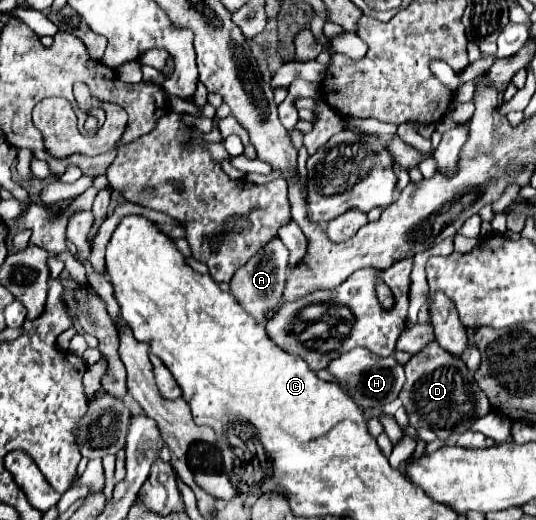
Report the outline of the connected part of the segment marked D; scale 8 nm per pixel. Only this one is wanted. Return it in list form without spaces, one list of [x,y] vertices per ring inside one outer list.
[[[432,342],[428,350],[414,354],[406,364],[406,386],[400,392],[400,400],[408,410],[410,426],[432,428],[440,440],[446,440],[450,434],[470,430],[478,418],[484,418],[490,412],[490,402],[476,386],[476,380],[466,368],[464,360],[452,358],[452,354],[448,354],[436,342]]]

